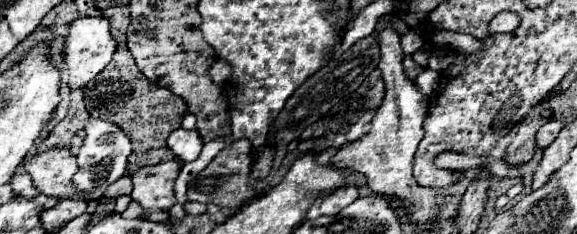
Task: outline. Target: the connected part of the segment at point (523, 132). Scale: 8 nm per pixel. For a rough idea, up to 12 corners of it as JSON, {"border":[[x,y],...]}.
{"border":[[543,107],[527,113],[507,147],[505,161],[521,165],[533,157],[535,133],[547,117]]}

